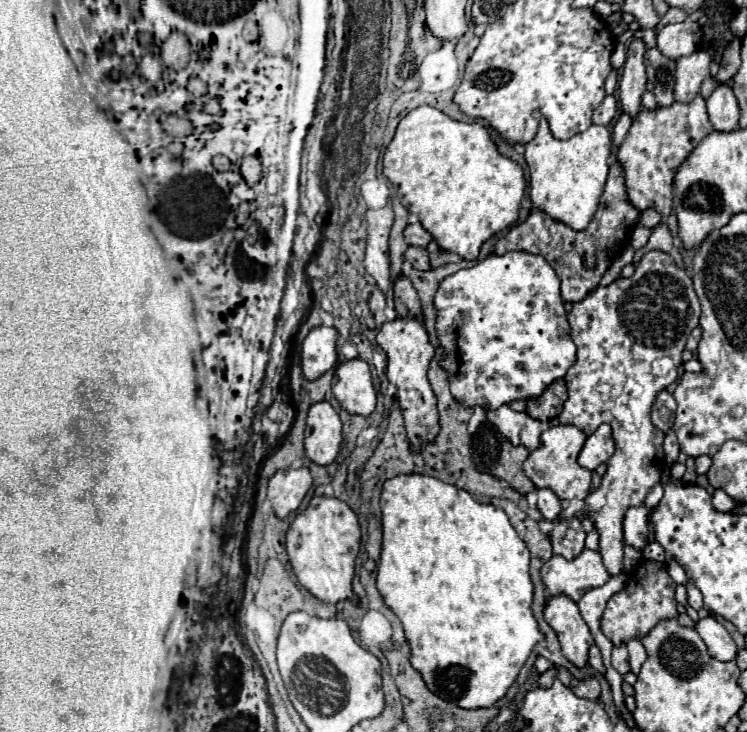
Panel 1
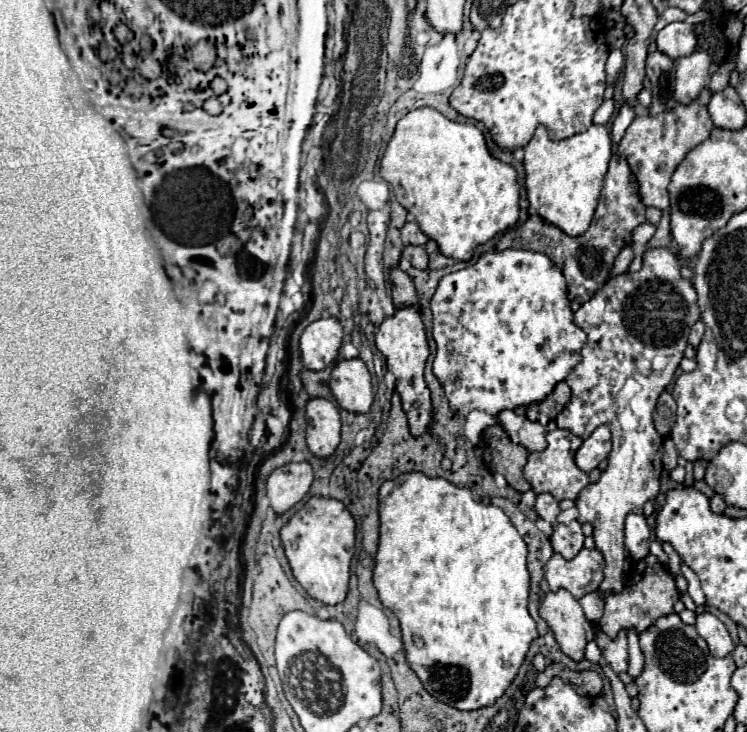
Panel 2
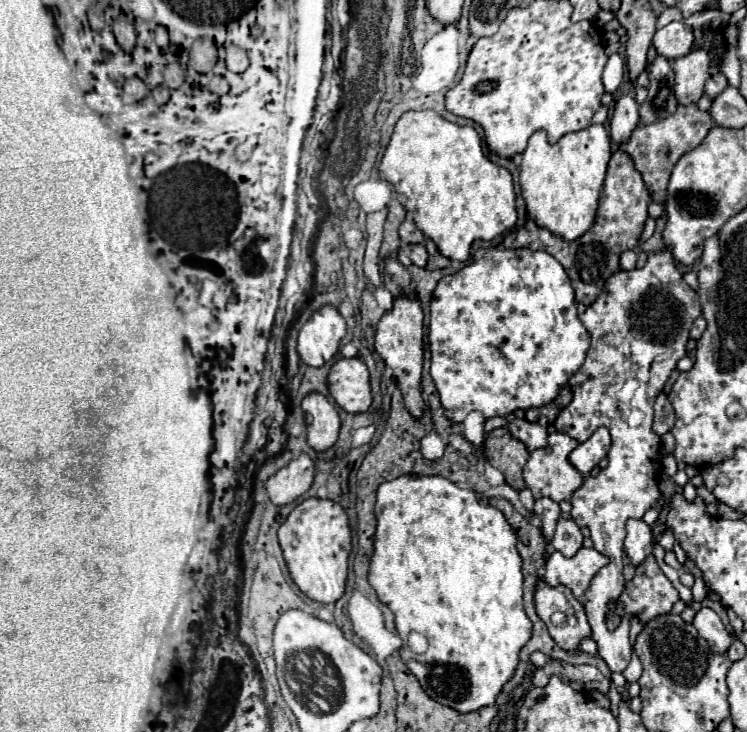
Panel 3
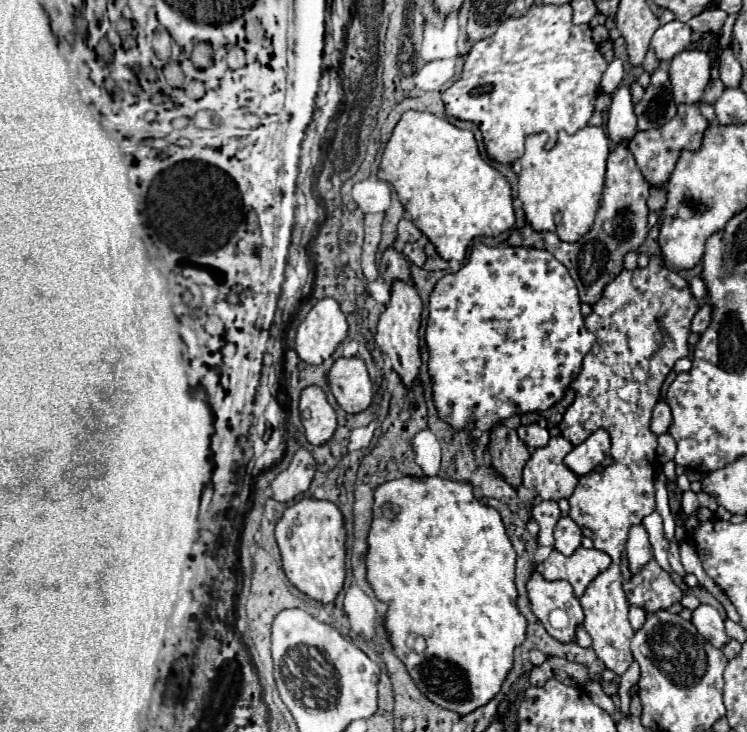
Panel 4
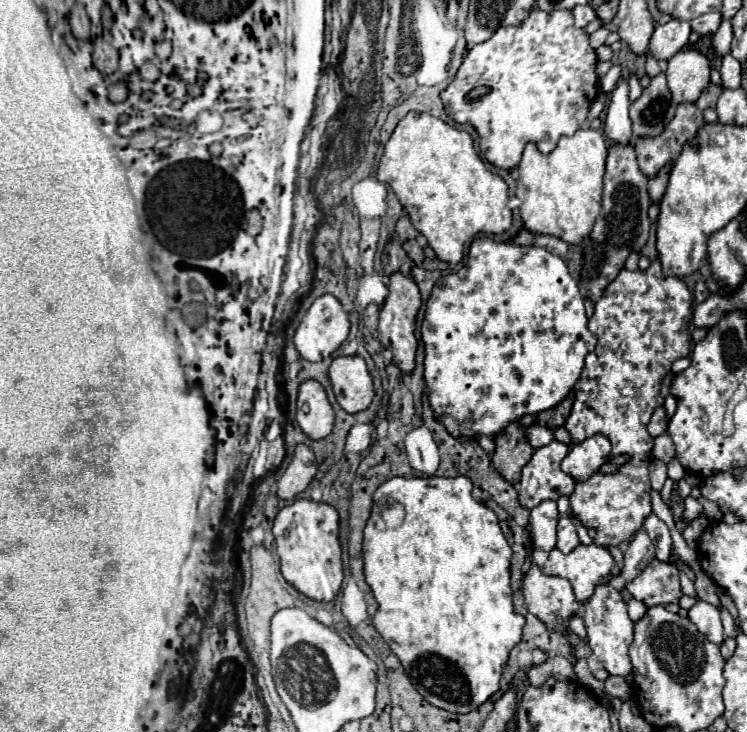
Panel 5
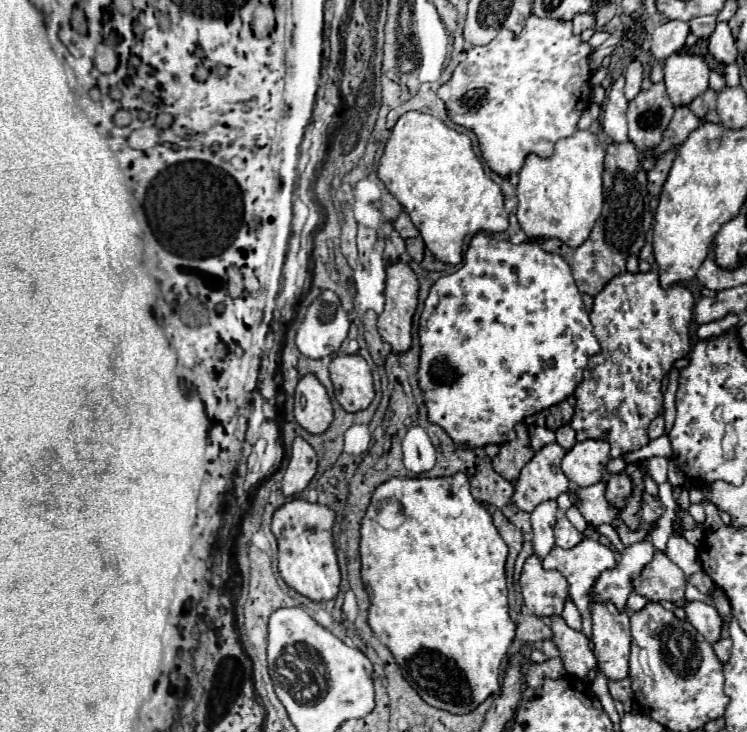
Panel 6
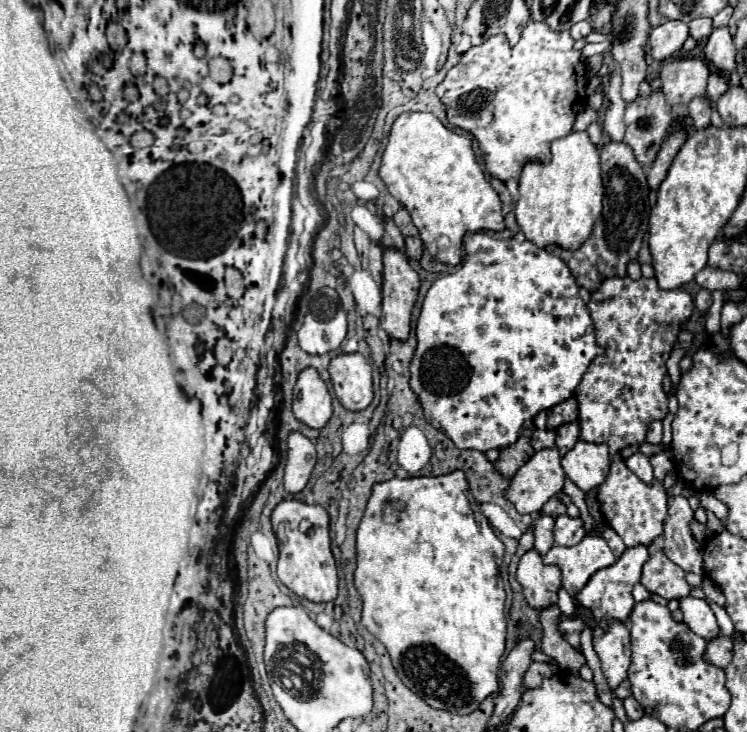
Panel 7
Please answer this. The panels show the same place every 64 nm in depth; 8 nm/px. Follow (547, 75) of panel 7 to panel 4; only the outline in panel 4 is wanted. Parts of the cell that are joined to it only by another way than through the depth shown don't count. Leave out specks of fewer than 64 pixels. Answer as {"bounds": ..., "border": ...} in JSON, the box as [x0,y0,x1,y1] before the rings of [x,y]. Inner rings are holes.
{"bounds":[442,4,608,164],"border":[[[534,4],[524,16],[504,20],[490,38],[484,38],[472,46],[466,56],[462,76],[442,92],[442,100],[448,116],[474,122],[480,128],[482,144],[492,160],[496,160],[498,164],[514,164],[524,152],[526,136],[544,132],[548,134],[546,148],[552,148],[562,130],[572,134],[588,126],[594,102],[600,94],[600,78],[606,66],[608,64],[604,56],[592,42],[590,26],[576,26],[572,22],[570,4]]]}

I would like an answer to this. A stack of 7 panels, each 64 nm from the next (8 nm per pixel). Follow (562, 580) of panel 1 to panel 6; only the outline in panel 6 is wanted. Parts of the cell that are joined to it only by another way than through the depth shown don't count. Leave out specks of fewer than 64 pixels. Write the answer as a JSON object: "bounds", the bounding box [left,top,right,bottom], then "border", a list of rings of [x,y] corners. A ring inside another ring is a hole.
{"bounds":[542,538,616,650],"border":[[[584,538],[580,544],[576,544],[574,548],[568,548],[568,550],[554,546],[554,548],[550,550],[550,554],[542,560],[542,564],[544,564],[544,568],[546,568],[546,570],[558,570],[558,572],[562,572],[562,576],[566,578],[570,598],[574,600],[576,608],[578,608],[578,610],[580,610],[580,614],[582,614],[582,634],[588,638],[588,646],[590,646],[590,650],[592,650],[592,642],[590,642],[590,636],[592,636],[590,590],[592,590],[592,586],[594,586],[596,578],[598,578],[604,570],[610,570],[610,568],[614,568],[614,566],[616,566],[614,552],[612,552],[606,544],[602,544],[602,542],[598,542],[598,540]]]}

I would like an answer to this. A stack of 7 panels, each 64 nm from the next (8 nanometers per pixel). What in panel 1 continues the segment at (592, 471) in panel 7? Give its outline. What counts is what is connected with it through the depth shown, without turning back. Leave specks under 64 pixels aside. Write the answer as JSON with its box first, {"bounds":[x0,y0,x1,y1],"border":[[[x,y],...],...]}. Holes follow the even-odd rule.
{"bounds":[578,424,614,470],"border":[[[600,424],[600,428],[586,438],[584,448],[578,454],[578,464],[586,470],[596,470],[602,462],[614,454],[612,428],[608,424]]]}

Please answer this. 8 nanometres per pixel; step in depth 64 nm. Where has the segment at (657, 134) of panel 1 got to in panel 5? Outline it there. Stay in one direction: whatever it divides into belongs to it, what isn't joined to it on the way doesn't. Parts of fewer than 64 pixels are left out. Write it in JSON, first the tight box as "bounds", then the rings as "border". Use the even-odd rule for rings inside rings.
{"bounds":[634,104,702,176],"border":[[[680,104],[676,116],[660,136],[634,140],[640,170],[646,176],[654,176],[662,166],[674,164],[682,146],[692,140],[702,126],[702,110],[698,110],[696,104]]]}

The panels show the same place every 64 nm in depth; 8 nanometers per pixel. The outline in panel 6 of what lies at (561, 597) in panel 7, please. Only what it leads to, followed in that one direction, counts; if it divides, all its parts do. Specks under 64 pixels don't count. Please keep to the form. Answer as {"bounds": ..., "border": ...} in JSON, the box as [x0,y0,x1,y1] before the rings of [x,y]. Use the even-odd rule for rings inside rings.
{"bounds":[562,598,582,632],"border":[[[566,598],[566,602],[564,602],[562,618],[566,620],[566,624],[568,624],[570,628],[574,628],[574,630],[578,630],[578,632],[582,630],[582,624],[580,624],[580,612],[578,612],[578,608],[572,604],[570,598]]]}

